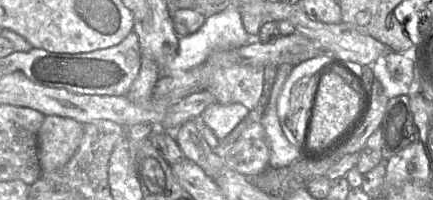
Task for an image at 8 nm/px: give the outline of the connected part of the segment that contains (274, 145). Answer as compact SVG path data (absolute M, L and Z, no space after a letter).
M281 64L277 67L277 75L265 112L260 119L264 127L270 149L269 167L289 167L300 159L298 147L285 136L277 114L277 102L283 86L296 65Z

